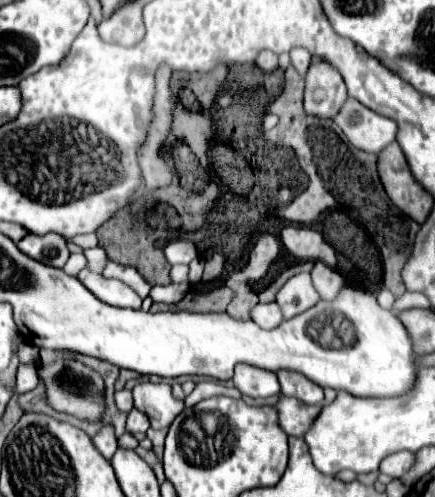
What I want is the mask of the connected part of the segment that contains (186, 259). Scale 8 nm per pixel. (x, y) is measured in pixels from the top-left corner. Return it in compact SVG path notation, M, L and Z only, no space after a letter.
M175 240L165 246L165 258L169 264L189 264L198 256L195 244L189 240Z

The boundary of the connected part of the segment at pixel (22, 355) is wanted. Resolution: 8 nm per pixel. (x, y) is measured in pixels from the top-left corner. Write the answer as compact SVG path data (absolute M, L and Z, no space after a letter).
M21 342L17 348L17 356L19 356L21 364L33 364L35 358L39 356L39 348L29 344L29 342Z

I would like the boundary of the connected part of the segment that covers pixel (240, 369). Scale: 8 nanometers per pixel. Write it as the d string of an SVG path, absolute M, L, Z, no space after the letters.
M237 364L233 374L233 384L241 394L251 398L267 398L279 392L279 382L275 372L267 372L263 368L255 368L249 364Z

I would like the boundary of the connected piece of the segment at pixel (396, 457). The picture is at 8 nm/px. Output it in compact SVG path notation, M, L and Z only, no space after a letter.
M407 450L393 452L391 456L383 458L383 464L379 466L379 472L381 474L387 474L391 478L401 478L411 468L413 460L415 460L413 452L407 452Z

